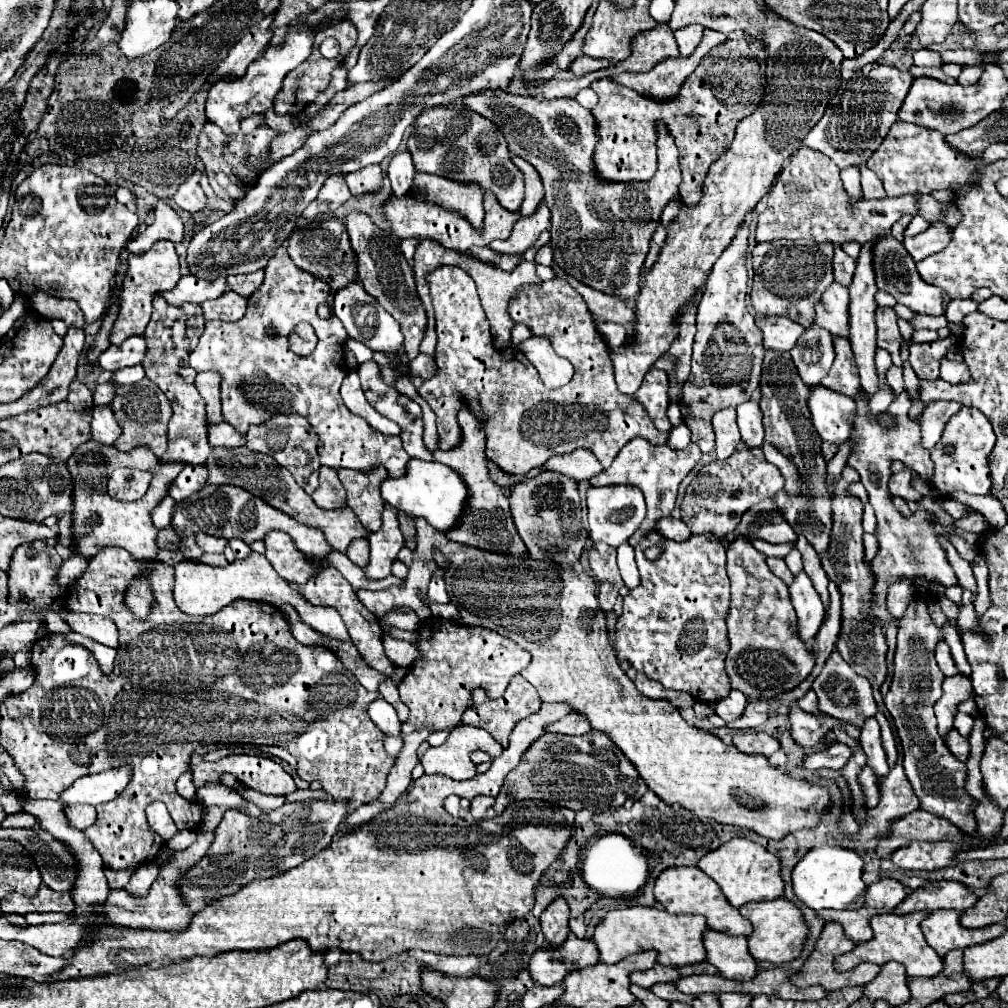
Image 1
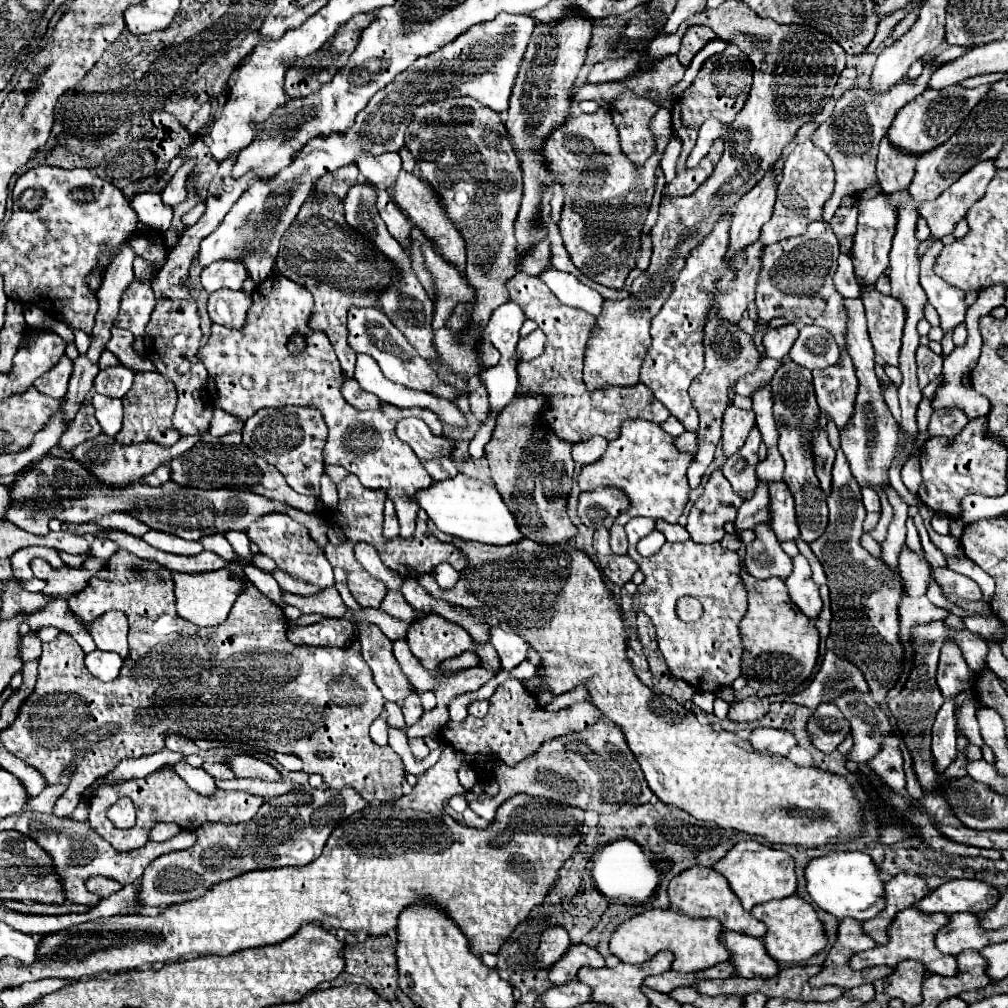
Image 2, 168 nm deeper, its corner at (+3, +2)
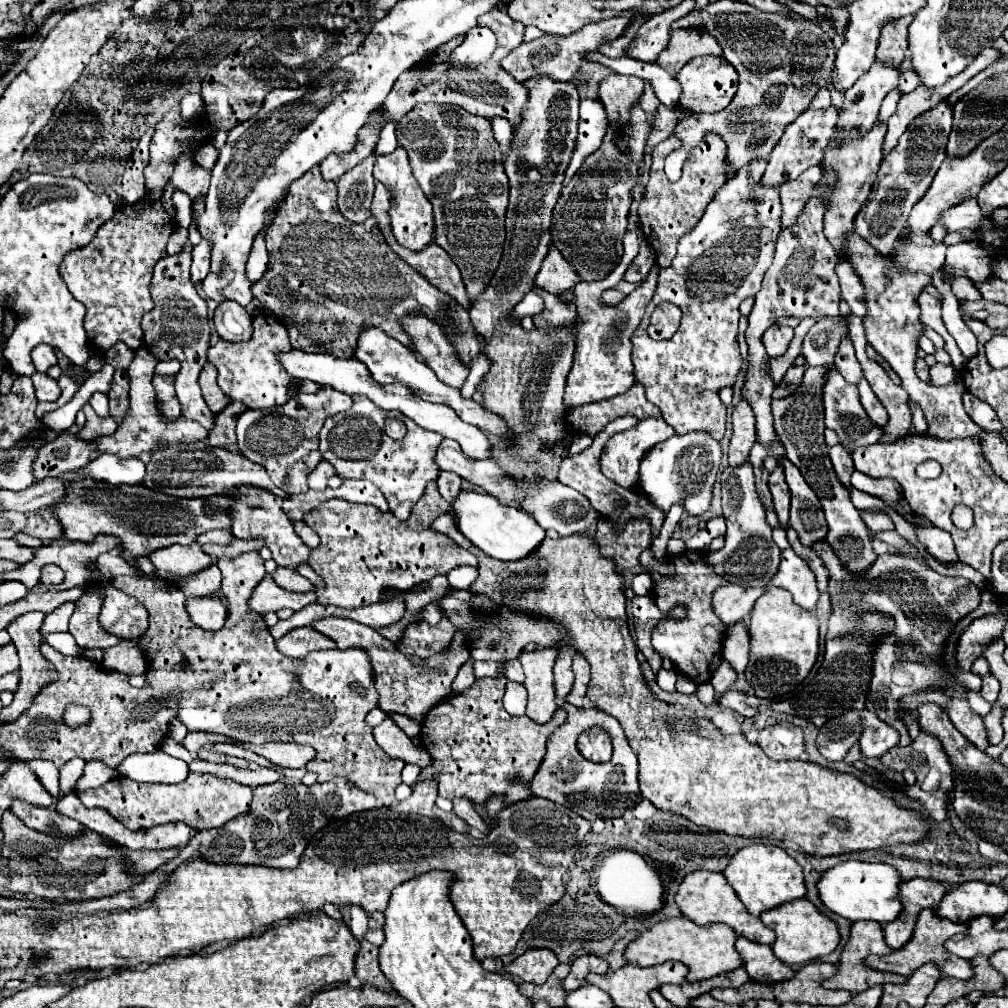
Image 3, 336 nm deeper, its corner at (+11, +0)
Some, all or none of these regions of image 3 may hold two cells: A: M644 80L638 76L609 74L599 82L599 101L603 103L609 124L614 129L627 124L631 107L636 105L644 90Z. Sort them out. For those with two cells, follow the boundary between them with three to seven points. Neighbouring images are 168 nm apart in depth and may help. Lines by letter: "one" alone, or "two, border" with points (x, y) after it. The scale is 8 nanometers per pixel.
A: one

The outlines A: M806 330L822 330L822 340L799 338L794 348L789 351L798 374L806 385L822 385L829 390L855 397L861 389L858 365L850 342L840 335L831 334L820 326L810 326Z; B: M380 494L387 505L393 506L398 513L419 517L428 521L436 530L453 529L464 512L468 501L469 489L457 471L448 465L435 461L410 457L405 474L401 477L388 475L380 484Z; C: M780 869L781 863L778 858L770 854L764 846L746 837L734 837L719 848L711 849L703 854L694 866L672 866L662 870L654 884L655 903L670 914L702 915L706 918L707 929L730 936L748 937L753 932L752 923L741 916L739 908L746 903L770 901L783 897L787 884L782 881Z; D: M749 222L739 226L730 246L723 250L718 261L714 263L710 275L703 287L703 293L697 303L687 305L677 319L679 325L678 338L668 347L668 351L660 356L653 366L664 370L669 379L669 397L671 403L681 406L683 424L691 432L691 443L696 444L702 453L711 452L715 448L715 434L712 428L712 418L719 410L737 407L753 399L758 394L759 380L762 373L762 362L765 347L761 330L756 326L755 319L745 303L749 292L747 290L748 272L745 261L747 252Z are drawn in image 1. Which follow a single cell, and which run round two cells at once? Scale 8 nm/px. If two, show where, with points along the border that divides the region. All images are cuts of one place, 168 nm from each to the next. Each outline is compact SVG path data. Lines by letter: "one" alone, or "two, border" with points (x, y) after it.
A: two, border (831, 334), (834, 357), (827, 373), (820, 381), (821, 384)
B: one
C: two, border (695, 865), (719, 887), (725, 898), (738, 909)
D: two, border (697, 303), (690, 371), (680, 387), (677, 402)

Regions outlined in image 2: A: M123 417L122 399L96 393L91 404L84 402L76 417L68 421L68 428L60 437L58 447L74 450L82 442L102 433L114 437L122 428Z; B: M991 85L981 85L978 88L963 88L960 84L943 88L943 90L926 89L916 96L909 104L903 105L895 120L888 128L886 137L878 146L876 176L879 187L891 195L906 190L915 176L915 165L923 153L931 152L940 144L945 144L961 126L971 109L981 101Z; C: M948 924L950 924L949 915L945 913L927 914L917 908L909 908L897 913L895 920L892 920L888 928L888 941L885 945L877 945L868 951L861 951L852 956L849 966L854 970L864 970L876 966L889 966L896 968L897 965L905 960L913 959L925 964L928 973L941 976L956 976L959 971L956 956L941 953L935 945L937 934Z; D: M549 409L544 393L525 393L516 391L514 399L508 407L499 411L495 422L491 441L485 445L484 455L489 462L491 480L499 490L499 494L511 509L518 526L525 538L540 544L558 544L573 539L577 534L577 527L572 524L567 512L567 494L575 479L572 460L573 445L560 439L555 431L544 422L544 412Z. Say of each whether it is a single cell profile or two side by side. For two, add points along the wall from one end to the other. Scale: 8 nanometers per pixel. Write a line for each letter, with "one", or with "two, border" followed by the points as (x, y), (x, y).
A: two, border (92, 404), (94, 416), (102, 432)
B: two, border (886, 137), (889, 143), (899, 151), (912, 152), (919, 157)
C: one
D: one

